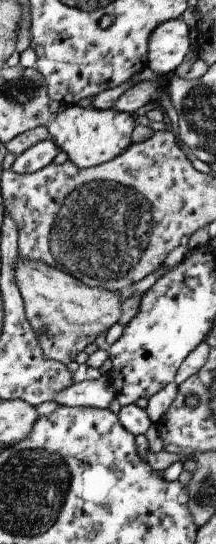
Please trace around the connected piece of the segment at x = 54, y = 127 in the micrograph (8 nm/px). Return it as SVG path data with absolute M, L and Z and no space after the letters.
M78 104L63 106L45 129L51 141L67 154L67 159L78 168L86 169L104 164L116 158L130 146L130 134L134 128L134 116L118 110L100 110L93 107L82 108Z

